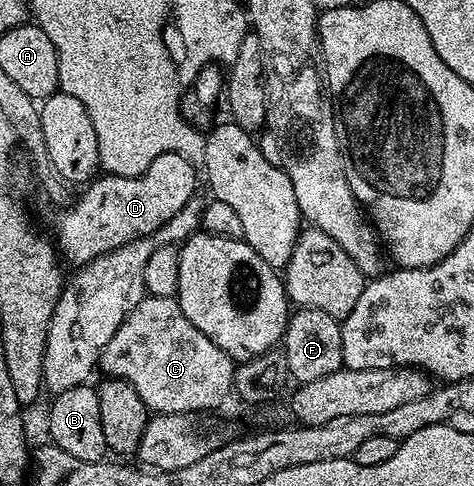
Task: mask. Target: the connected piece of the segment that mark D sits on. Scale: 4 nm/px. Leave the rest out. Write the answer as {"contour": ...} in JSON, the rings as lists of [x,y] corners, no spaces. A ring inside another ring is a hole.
{"contour":[[[164,152],[150,163],[150,167],[141,176],[126,177],[103,174],[95,178],[85,188],[87,190],[82,197],[67,206],[58,219],[54,237],[63,260],[70,261],[74,267],[79,267],[94,260],[98,255],[109,253],[136,238],[152,234],[158,227],[169,221],[174,214],[177,214],[188,201],[193,200],[196,173],[198,173],[198,169],[192,164],[192,161],[176,152]]]}

